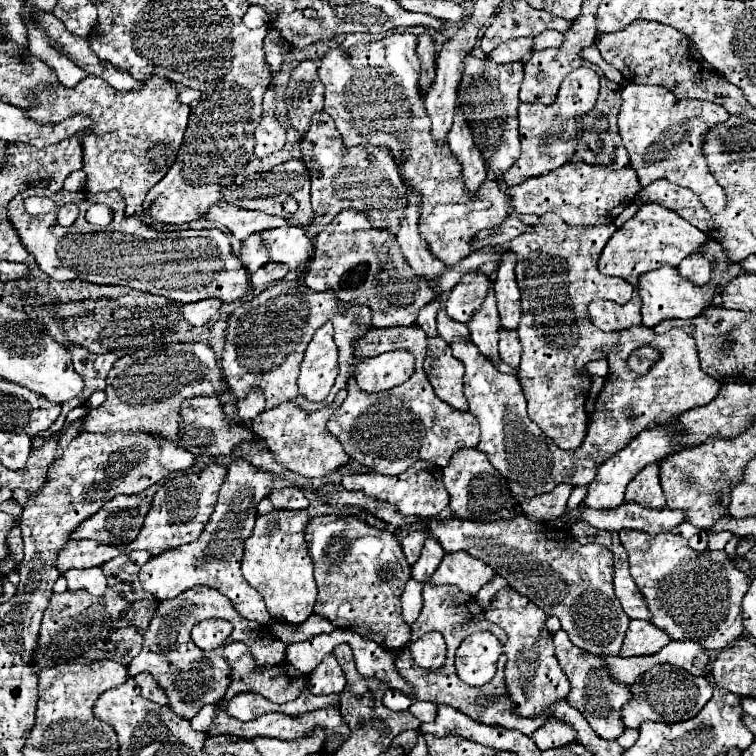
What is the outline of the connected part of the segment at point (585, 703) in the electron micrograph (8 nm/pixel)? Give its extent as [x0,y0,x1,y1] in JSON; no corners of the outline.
[554,630,632,740]

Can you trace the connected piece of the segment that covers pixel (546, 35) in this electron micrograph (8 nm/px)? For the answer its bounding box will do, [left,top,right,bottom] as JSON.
[532,30,562,50]

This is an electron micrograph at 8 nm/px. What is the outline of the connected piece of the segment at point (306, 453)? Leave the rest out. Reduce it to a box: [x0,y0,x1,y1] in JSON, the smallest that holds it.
[252,389,350,478]

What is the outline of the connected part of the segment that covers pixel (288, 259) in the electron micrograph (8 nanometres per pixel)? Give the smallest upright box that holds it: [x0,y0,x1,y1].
[260,226,312,270]

